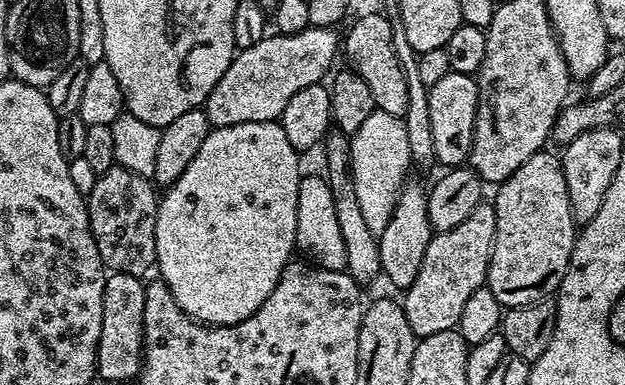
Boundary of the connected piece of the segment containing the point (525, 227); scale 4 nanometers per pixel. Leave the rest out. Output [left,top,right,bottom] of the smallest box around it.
[486,152,576,308]

